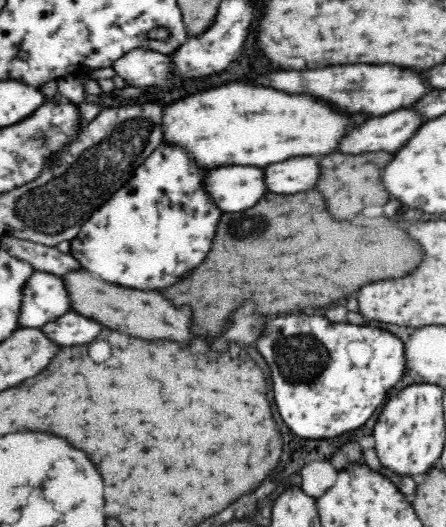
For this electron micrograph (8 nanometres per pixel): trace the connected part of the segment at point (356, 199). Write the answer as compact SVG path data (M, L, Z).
M338 151L338 155L334 153L334 155L320 161L320 165L322 165L322 181L320 181L318 189L328 199L328 205L330 205L330 211L332 211L334 217L348 219L348 217L358 215L360 211L364 211L366 207L386 205L388 203L390 195L388 195L386 187L382 185L382 171L394 159L392 153L377 151L364 152L362 155L352 155Z

